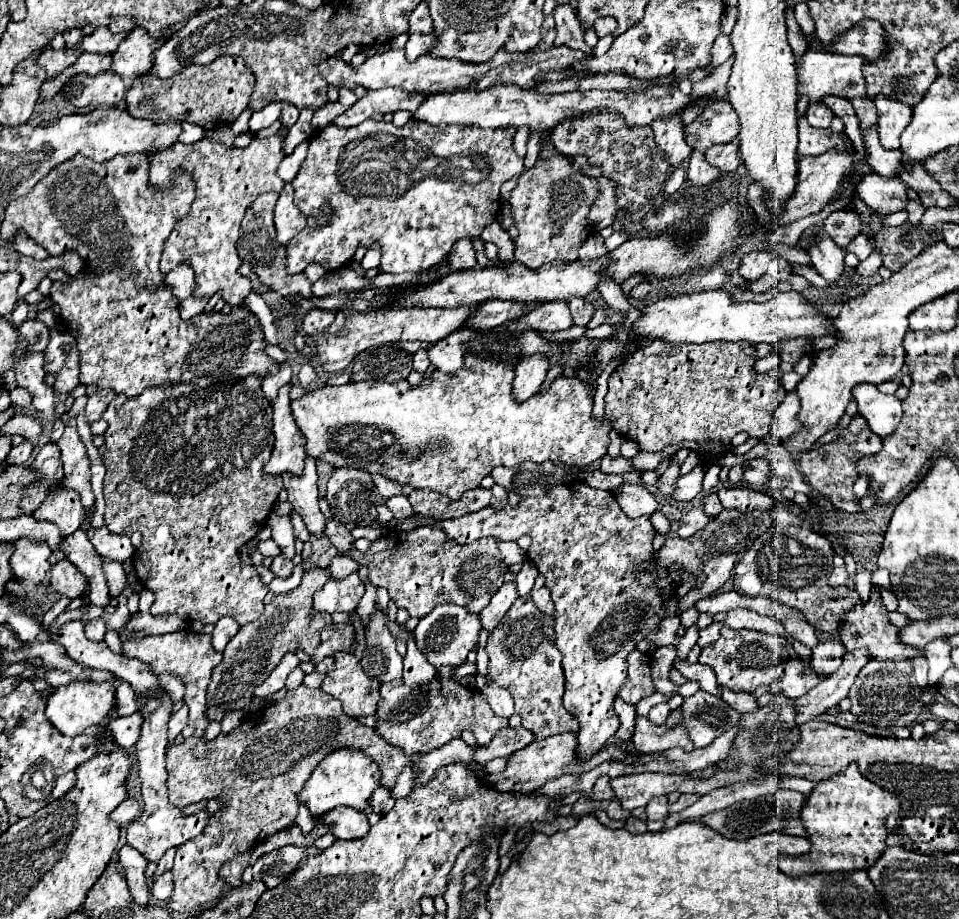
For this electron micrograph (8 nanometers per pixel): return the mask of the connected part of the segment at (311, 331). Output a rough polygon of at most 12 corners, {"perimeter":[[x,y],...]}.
{"perimeter":[[310,310],[302,332],[312,340],[334,322],[332,310]]}

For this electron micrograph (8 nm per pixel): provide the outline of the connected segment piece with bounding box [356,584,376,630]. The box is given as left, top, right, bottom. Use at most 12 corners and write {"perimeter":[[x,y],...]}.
{"perimeter":[[368,584],[356,614],[364,630],[374,612],[376,588]]}

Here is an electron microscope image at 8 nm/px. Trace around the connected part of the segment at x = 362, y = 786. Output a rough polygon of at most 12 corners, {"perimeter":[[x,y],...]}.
{"perimeter":[[360,750],[326,756],[298,792],[312,818],[370,806],[380,770]]}

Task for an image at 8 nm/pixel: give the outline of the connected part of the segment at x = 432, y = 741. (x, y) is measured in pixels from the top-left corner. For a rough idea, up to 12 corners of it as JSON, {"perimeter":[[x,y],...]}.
{"perimeter":[[442,666],[412,710],[402,680],[380,686],[376,732],[406,754],[464,730],[488,746],[508,718]]}

